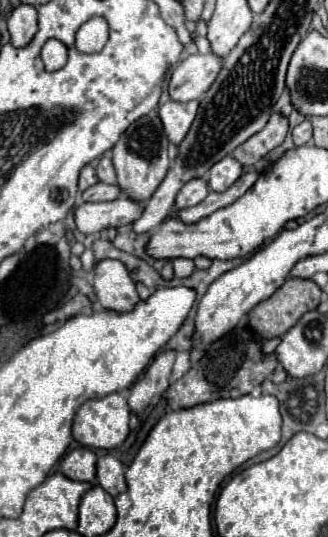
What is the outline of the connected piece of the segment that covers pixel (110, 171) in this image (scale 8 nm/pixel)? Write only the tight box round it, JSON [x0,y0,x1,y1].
[96,154,116,184]

